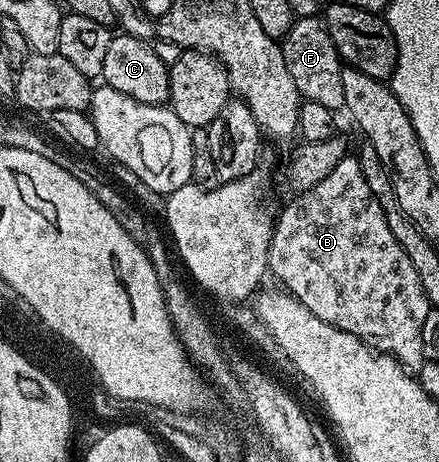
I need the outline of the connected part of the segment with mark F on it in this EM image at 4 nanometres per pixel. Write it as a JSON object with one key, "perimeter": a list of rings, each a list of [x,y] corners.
{"perimeter":[[[318,16],[297,17],[282,37],[280,47],[288,66],[288,74],[292,74],[292,82],[296,82],[296,90],[302,100],[320,102],[320,106],[328,106],[332,110],[345,109],[342,77],[344,65],[325,23]]]}

